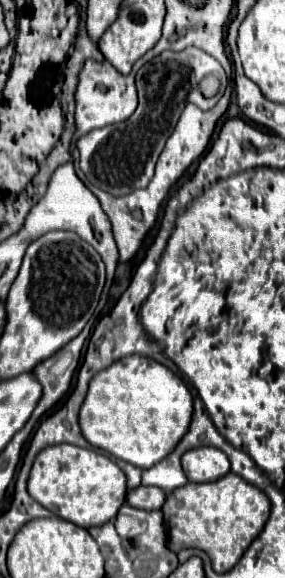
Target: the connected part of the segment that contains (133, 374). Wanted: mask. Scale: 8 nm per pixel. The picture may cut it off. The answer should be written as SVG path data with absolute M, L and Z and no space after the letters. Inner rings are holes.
M132 354L92 378L80 408L80 428L92 446L146 470L174 452L190 428L192 414L192 394L182 378L152 358Z

